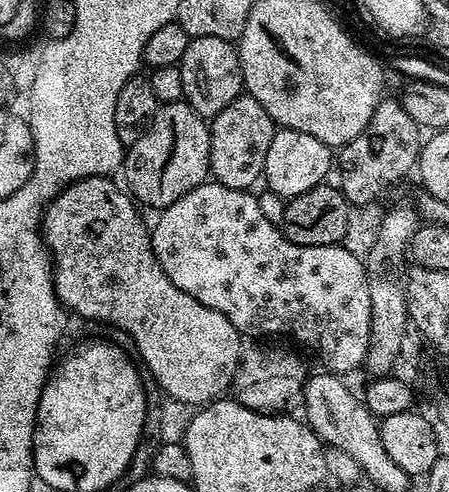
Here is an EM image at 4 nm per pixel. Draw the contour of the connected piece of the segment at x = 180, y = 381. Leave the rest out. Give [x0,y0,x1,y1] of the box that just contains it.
[41,175,241,405]

